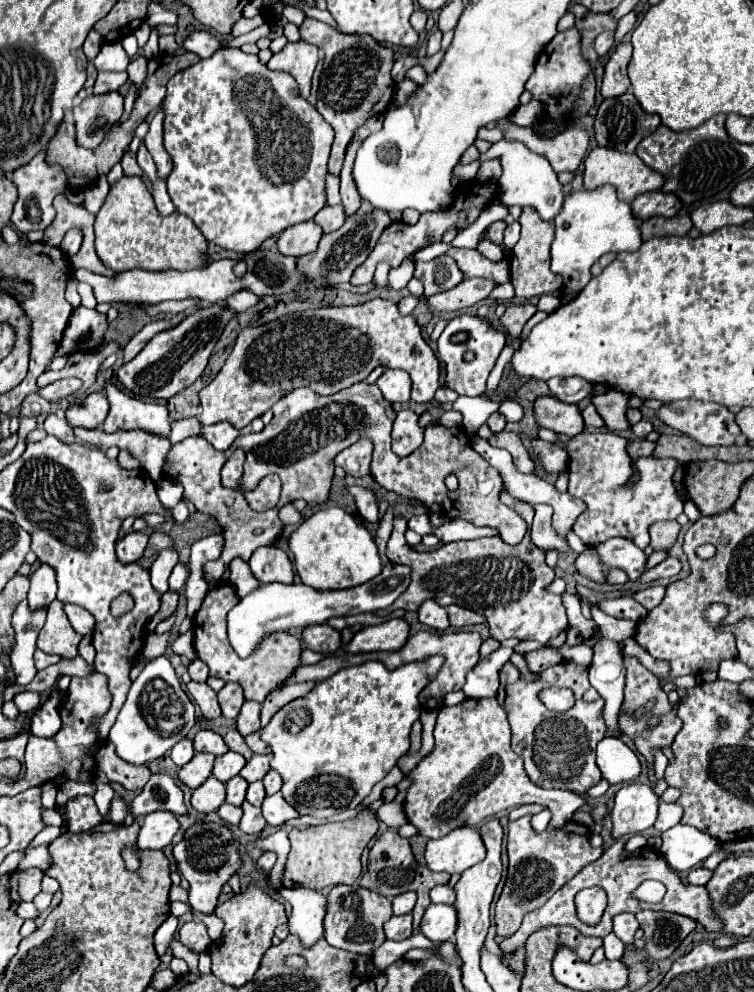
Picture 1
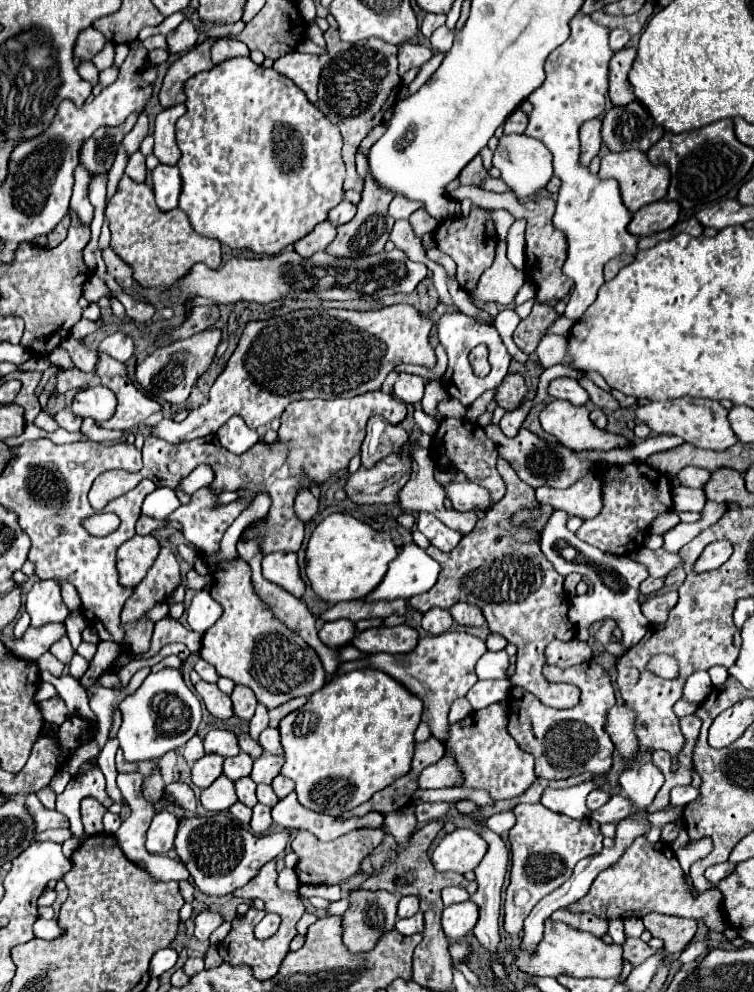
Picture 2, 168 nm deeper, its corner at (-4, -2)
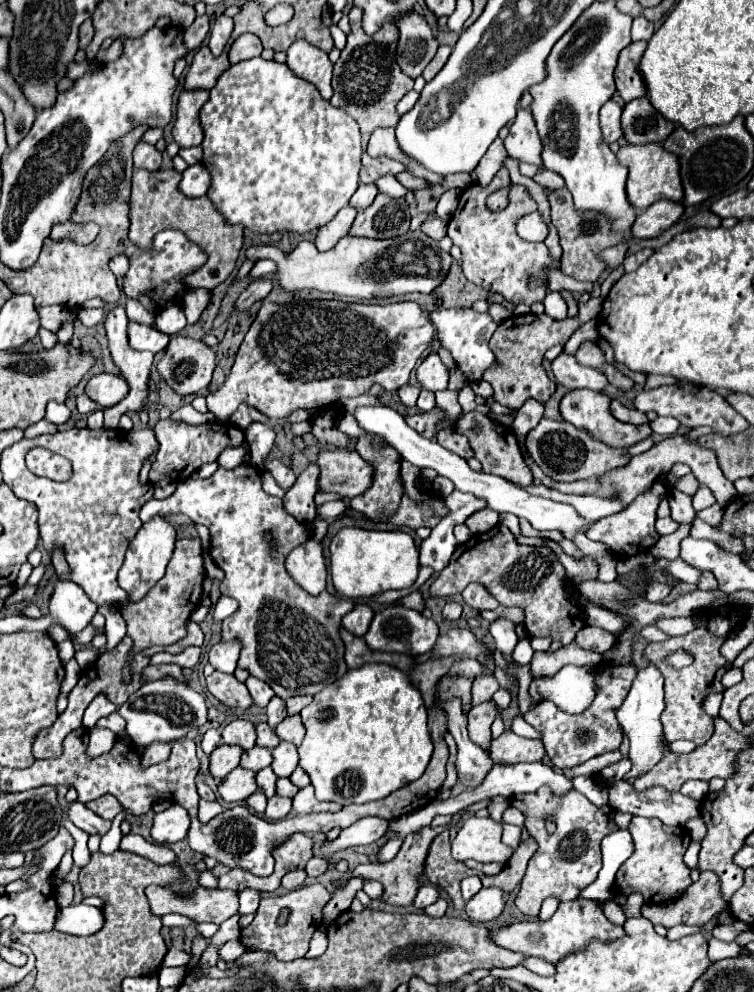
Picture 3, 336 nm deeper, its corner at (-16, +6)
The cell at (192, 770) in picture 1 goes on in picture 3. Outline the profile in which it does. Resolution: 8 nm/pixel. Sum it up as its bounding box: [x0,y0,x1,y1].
[210,744,242,780]

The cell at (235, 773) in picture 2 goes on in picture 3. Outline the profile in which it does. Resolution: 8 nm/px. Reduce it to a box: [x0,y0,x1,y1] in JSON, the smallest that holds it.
[240,746,272,772]

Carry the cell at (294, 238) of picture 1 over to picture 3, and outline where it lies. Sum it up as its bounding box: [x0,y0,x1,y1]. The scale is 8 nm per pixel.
[316,206,356,252]

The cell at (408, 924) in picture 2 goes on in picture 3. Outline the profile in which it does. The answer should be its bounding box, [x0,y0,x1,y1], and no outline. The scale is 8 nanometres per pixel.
[424,898,448,916]

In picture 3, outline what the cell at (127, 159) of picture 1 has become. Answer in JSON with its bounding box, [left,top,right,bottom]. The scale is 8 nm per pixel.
[134,142,162,172]

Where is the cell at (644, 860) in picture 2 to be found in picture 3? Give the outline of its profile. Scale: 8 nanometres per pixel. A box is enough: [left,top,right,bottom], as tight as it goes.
[612,816,690,906]

